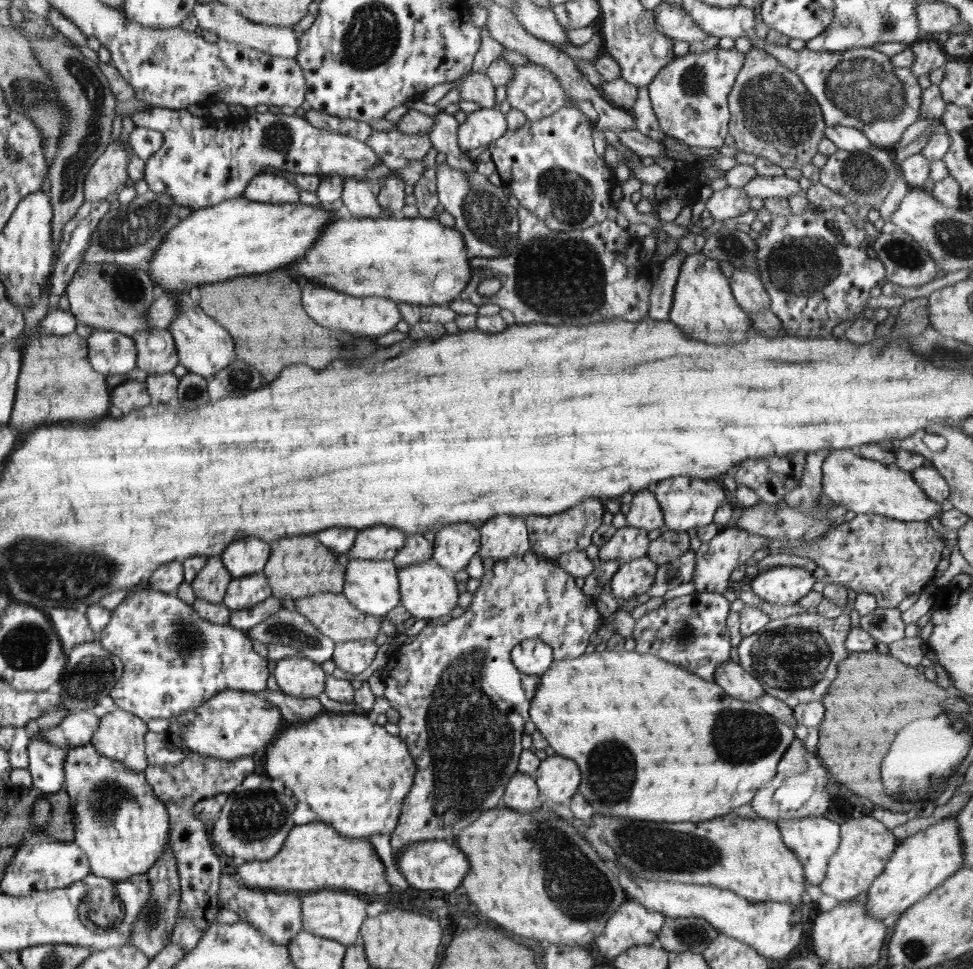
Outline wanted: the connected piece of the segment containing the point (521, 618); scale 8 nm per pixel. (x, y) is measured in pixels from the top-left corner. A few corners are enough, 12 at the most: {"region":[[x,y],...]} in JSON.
{"region":[[531,550],[381,671],[416,766],[390,838],[442,840],[503,804],[539,681],[601,612]]}

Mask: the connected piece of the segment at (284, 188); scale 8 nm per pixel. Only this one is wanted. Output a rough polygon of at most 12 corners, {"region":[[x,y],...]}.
{"region":[[260,173],[244,197],[259,203],[295,203],[286,177]]}

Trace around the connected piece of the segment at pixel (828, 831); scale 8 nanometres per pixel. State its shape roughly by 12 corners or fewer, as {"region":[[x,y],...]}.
{"region":[[823,816],[778,819],[806,886],[818,886],[840,844],[840,824]]}

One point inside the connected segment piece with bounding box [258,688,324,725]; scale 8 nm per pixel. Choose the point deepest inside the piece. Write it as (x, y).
(296, 710)

